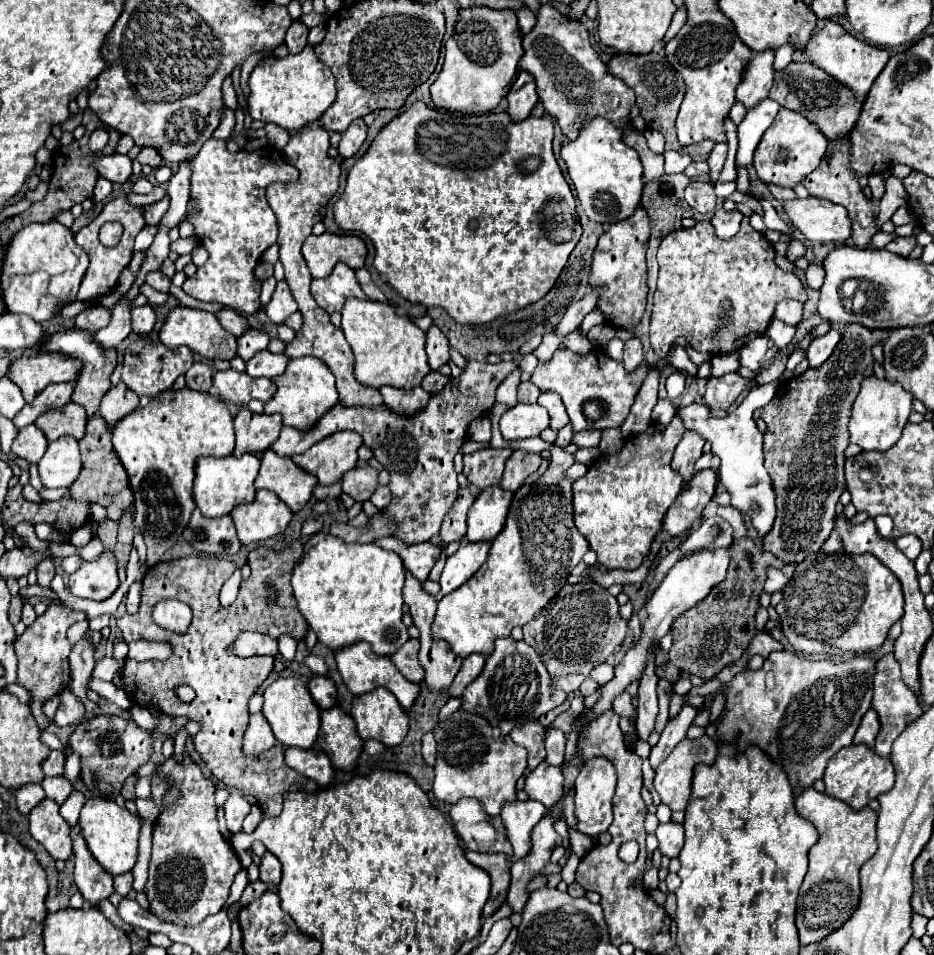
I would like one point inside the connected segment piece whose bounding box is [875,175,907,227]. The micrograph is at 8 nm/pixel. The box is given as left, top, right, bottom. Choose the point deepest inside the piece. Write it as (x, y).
(894, 197)

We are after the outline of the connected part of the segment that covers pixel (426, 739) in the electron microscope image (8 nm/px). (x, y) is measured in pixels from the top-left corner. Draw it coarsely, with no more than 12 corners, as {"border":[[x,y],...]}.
{"border":[[433,733],[423,735],[421,749],[425,763],[433,767],[437,743]]}

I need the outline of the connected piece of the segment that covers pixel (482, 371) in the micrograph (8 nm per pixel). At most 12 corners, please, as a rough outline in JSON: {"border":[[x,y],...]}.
{"border":[[467,361],[427,407],[337,403],[277,455],[349,429],[389,471],[395,537],[439,535],[459,483],[453,457],[517,369]]}

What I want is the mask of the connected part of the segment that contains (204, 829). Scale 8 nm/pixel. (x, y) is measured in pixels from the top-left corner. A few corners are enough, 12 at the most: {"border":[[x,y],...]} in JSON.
{"border":[[185,755],[161,763],[181,801],[153,827],[149,911],[195,927],[241,869],[215,785]]}

